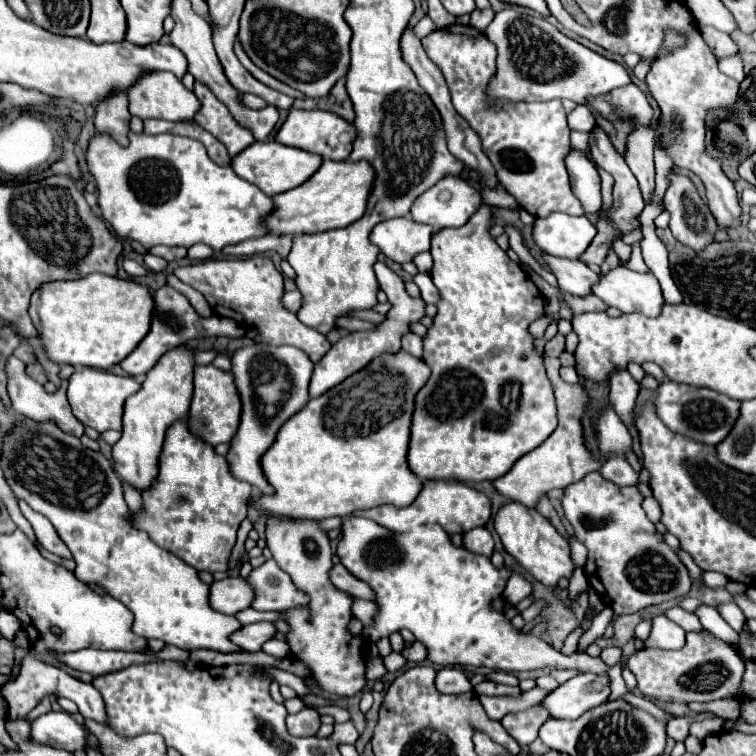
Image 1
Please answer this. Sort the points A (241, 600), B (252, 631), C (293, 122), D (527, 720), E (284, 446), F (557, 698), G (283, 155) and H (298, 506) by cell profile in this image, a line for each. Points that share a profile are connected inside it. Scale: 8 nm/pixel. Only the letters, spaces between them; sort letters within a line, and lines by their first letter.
A
B
C
D
E H
F
G

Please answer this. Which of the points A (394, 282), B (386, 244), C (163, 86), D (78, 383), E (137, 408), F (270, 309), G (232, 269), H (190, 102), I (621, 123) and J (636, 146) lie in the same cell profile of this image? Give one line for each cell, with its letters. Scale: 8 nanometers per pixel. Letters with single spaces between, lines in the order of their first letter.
A
B
C H
D
E
F G
I
J

